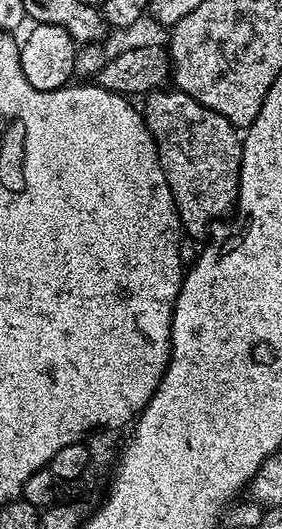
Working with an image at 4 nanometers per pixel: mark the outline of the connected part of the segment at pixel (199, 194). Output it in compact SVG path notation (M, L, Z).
M168 90L149 92L144 107L142 103L142 114L155 139L181 228L187 236L200 239L214 220L235 208L239 199L243 138L226 117L206 110L185 91Z

